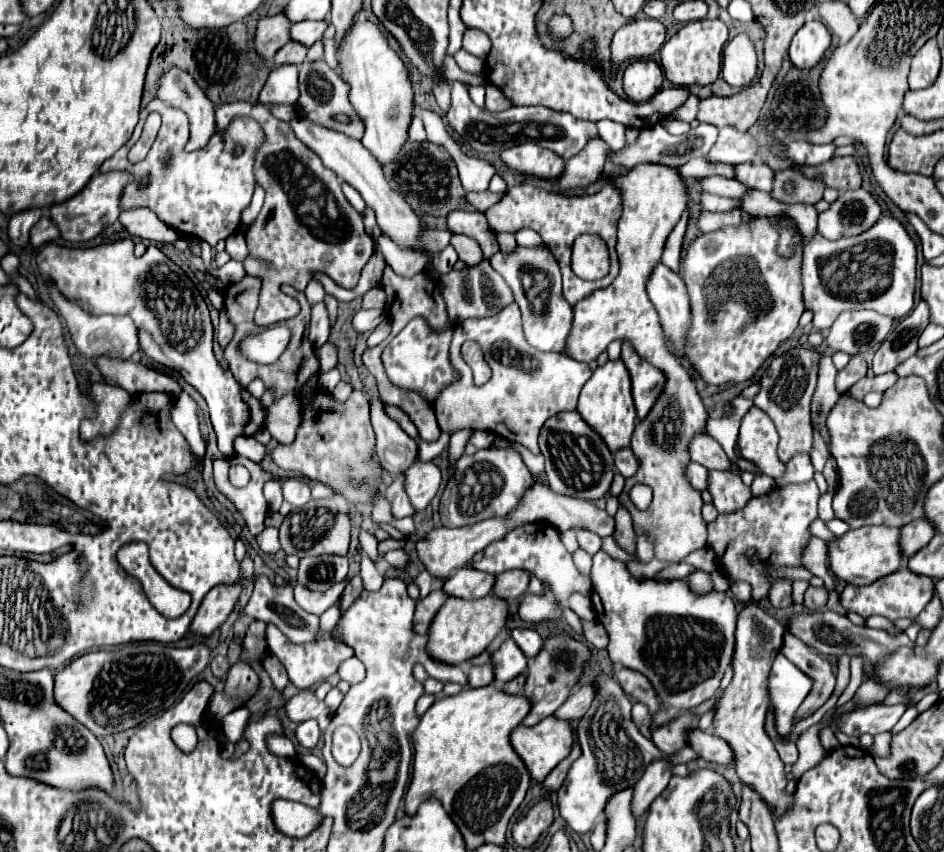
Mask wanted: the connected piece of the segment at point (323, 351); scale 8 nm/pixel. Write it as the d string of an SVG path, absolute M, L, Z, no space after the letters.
M324 343L324 345L316 347L316 357L318 357L318 361L320 361L320 371L322 371L322 373L330 371L330 369L336 367L336 363L338 363L338 351L336 351L336 345Z

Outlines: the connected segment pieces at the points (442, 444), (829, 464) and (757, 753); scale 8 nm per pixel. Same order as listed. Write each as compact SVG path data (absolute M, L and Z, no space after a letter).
M442 433L442 435L438 437L438 441L432 441L432 443L420 441L420 443L418 443L420 461L432 461L432 459L436 459L436 457L448 447L448 439L450 439L450 433Z
M830 457L830 459L826 461L826 467L824 467L822 475L824 475L826 483L828 483L828 491L834 493L836 487L838 487L838 473L836 473L836 461L834 461L834 457Z
M746 603L742 607L736 625L738 627L736 627L734 661L732 661L736 673L732 683L726 687L726 691L716 699L714 733L730 743L736 755L734 767L738 771L740 781L762 797L762 801L770 807L772 817L776 819L788 813L794 801L794 795L786 791L788 779L784 773L784 763L778 757L774 743L768 739L764 731L764 713L770 701L768 677L770 677L772 661L782 647L784 629L774 617L764 613L764 609L760 609L756 603Z

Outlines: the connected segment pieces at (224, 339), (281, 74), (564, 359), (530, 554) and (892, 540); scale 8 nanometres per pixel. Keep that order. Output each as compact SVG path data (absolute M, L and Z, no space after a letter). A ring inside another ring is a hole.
M222 311L222 313L220 313L220 327L218 327L218 341L220 341L222 347L226 347L226 345L230 343L234 331L236 331L236 327L234 327L232 321L228 319L228 315Z
M282 65L270 71L266 85L260 91L260 101L266 103L286 103L294 105L298 101L298 67Z
M516 303L500 311L496 317L466 319L464 323L458 323L452 339L452 365L466 381L466 393L440 395L434 407L440 429L458 431L464 427L478 427L482 431L492 431L508 441L520 443L532 453L538 453L538 433L548 417L556 415L558 411L576 409L578 395L592 375L588 363L574 361L564 353L542 353L530 347L522 335L520 309ZM468 339L480 343L488 365L492 367L492 379L480 387L470 385L472 371L460 355L460 347Z
M528 523L528 527L520 527L520 531L512 531L508 539L500 539L500 543L492 543L490 547L486 547L482 561L470 561L468 565L490 575L500 575L508 569L532 571L540 581L552 583L552 591L556 591L556 595L560 595L564 603L572 593L588 595L592 591L590 577L582 575L576 569L572 555L560 543L558 531L552 531L552 527L548 527L546 523Z
M860 527L848 529L842 537L834 537L826 543L830 571L844 583L850 585L870 585L876 579L900 569L900 547L896 547L896 539L900 539L900 529L890 527Z

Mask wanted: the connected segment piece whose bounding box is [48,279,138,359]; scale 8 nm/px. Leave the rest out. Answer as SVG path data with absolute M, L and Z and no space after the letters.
M48 279L48 291L50 291L50 299L54 301L58 313L64 317L66 327L72 335L72 341L76 343L78 351L88 357L88 359L96 359L100 355L108 355L114 359L130 359L134 351L138 351L138 331L132 319L128 317L120 317L120 315L90 315L84 309L80 309L78 303L74 303L72 299L64 299L64 295L58 291L56 283L52 283L52 279Z

